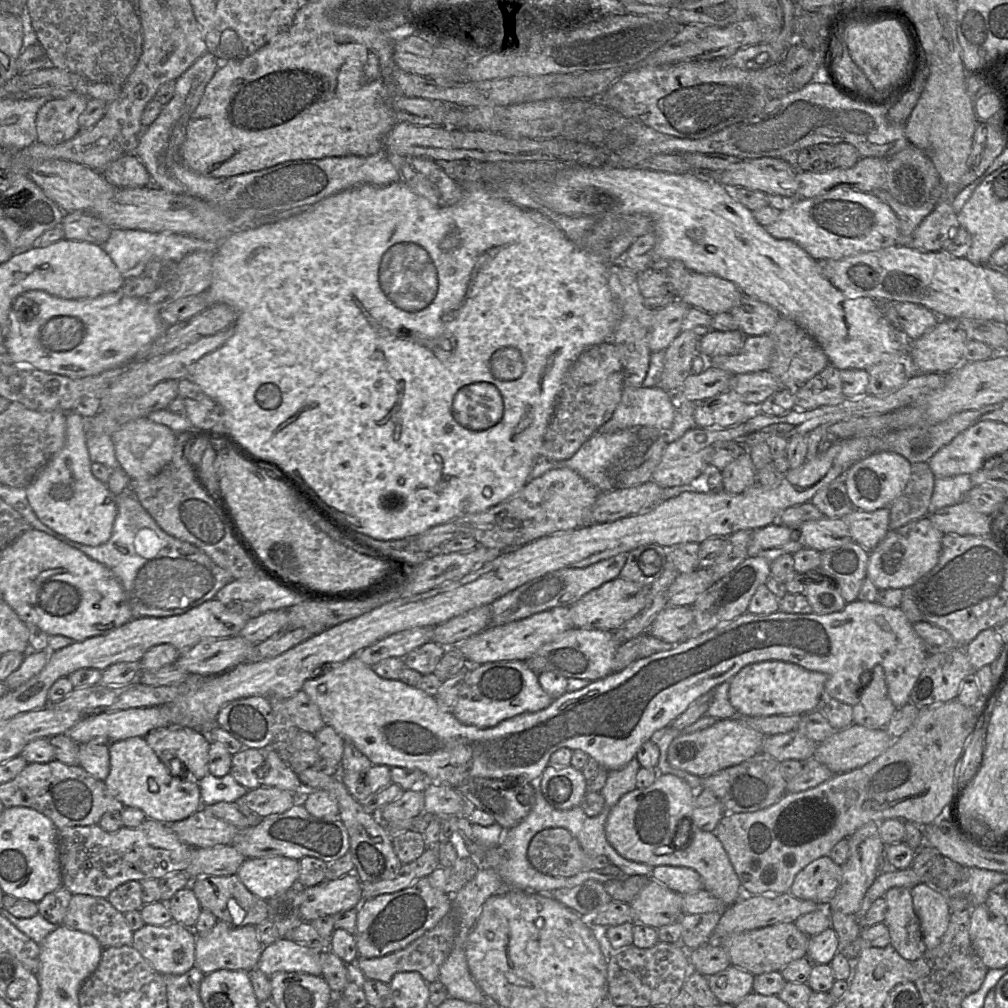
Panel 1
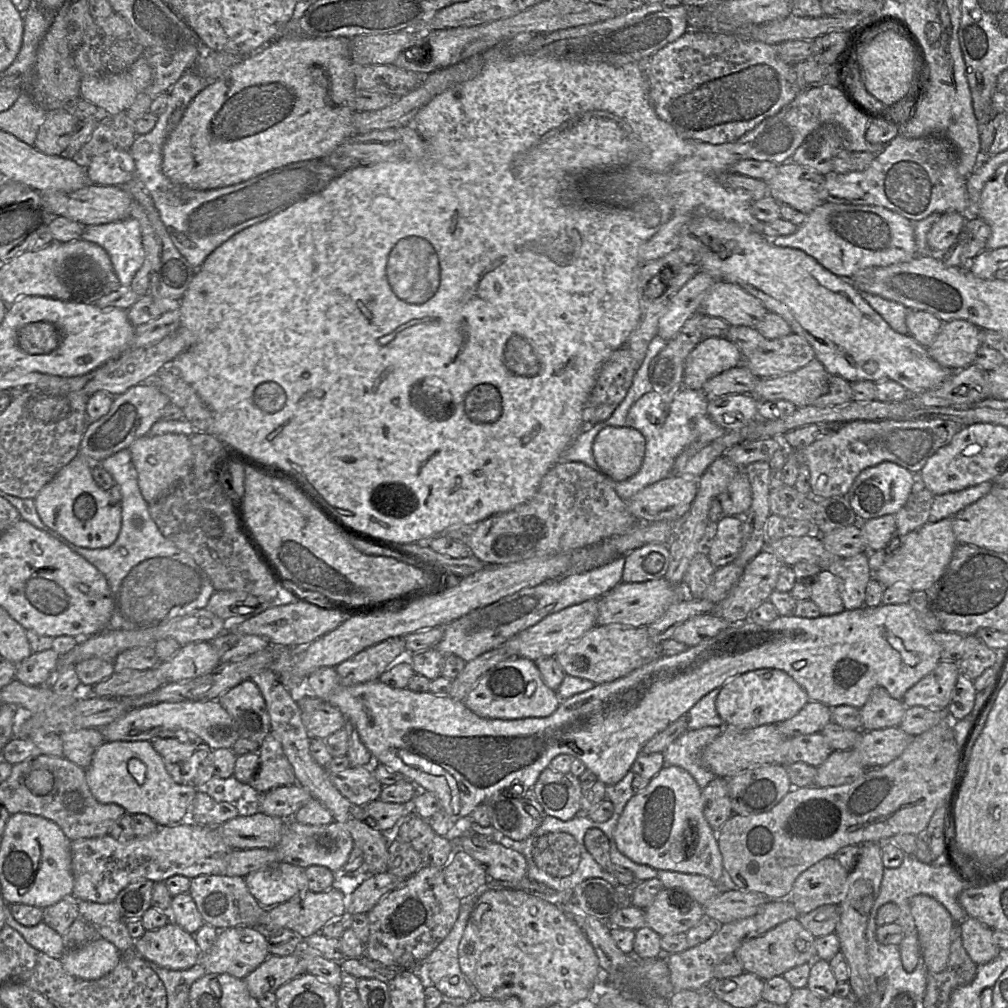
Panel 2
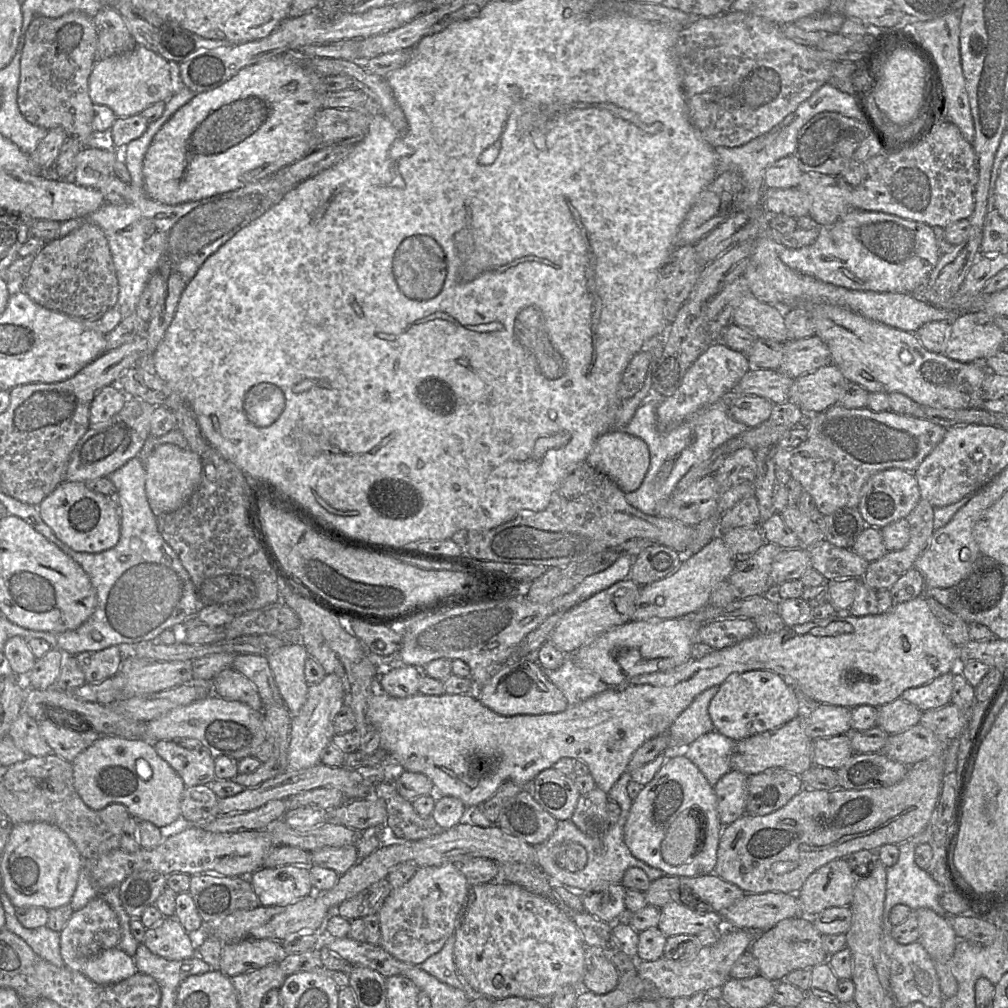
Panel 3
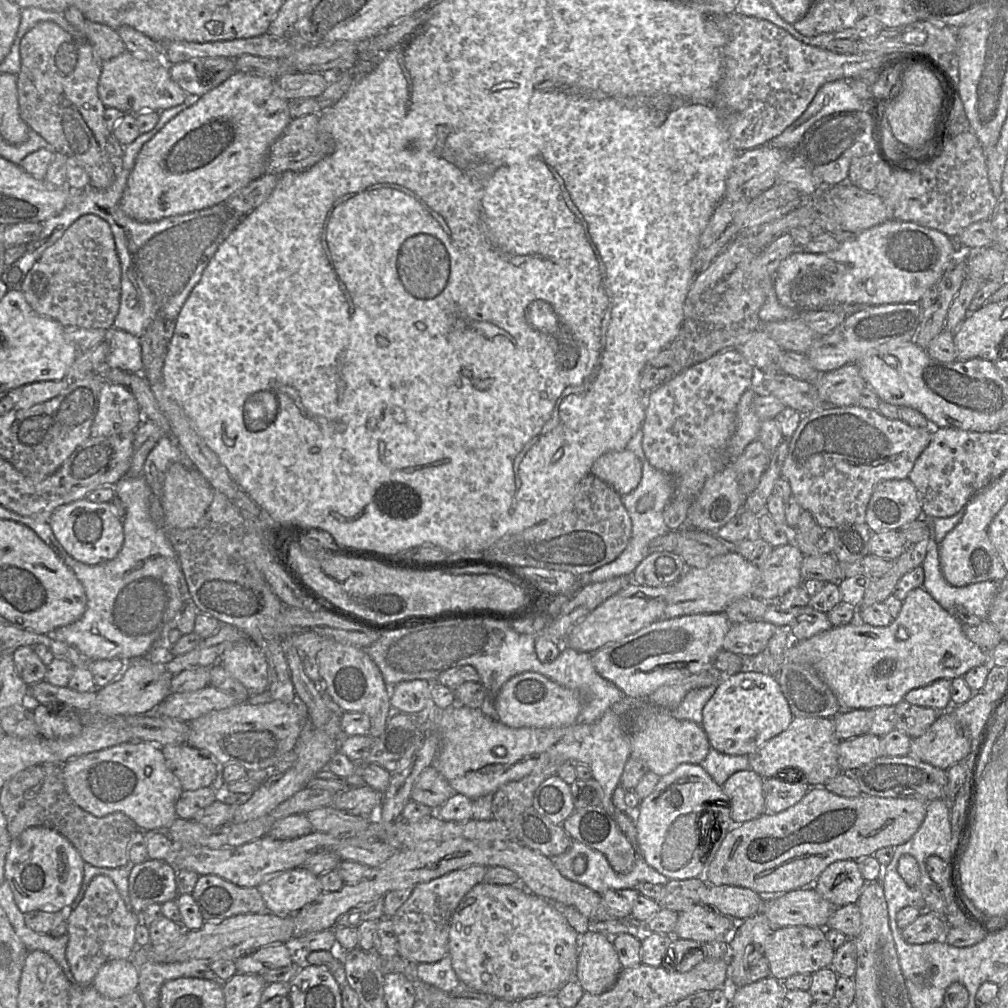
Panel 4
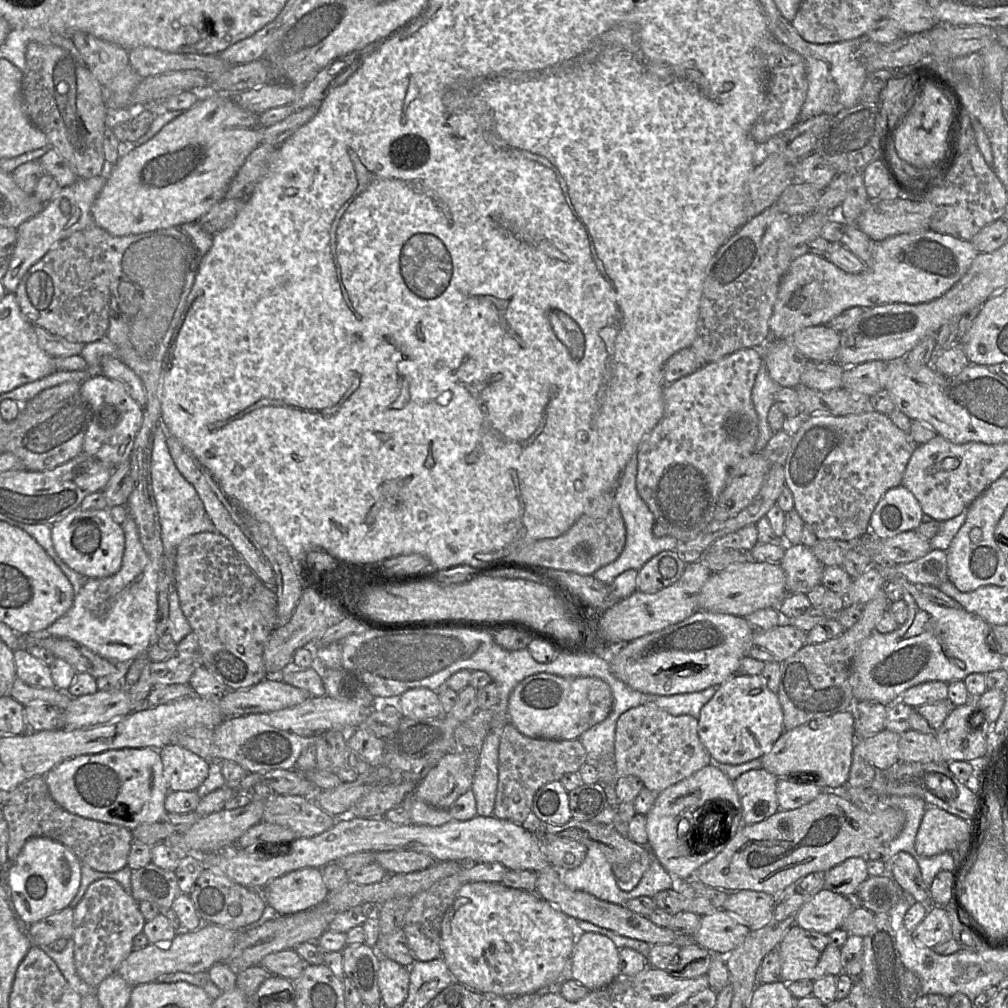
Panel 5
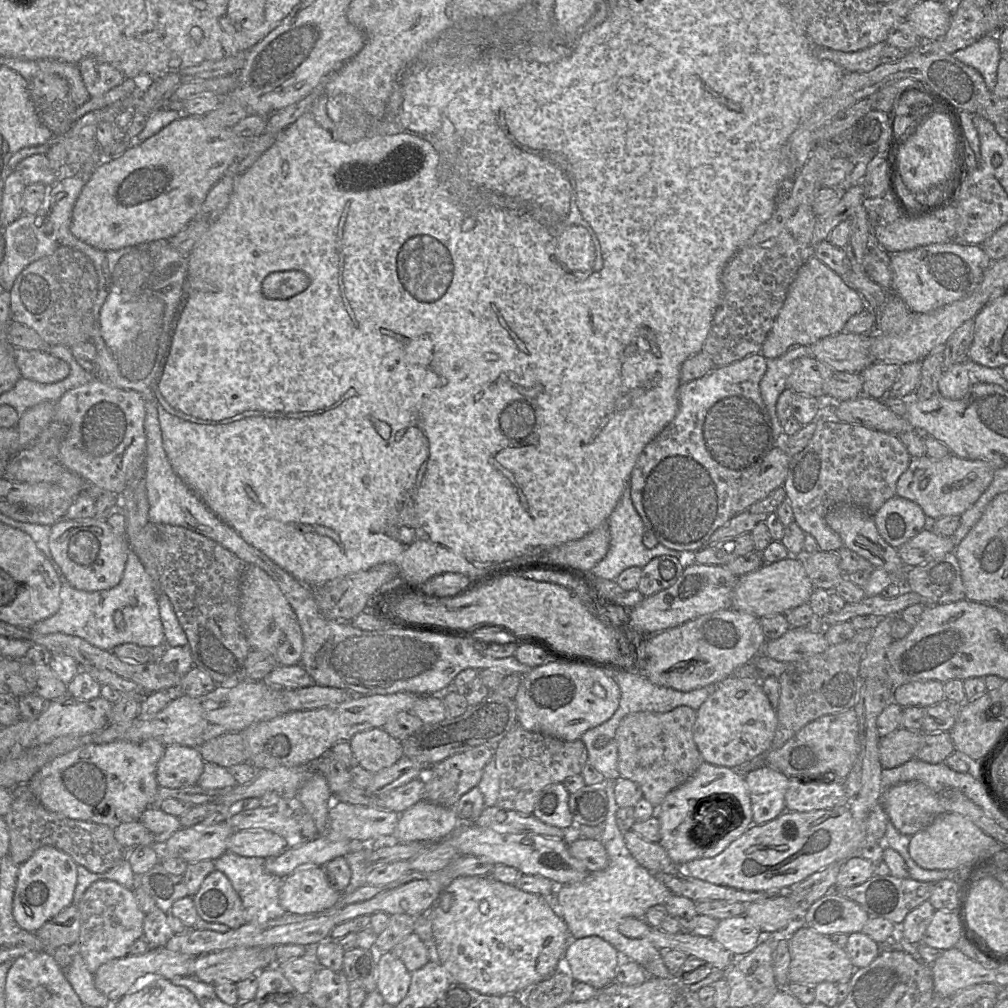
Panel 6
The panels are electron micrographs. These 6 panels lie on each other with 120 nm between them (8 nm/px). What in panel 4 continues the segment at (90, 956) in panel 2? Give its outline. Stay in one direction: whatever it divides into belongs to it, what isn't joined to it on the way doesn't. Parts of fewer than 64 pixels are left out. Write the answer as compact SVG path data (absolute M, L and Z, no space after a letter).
M131 959L105 963L96 974L93 985L103 996L116 999L137 991L139 968Z

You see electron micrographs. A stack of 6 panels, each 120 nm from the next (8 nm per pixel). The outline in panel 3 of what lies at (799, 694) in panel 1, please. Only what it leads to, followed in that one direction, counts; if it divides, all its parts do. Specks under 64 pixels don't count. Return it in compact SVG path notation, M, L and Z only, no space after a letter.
M751 670L730 676L719 685L708 707L714 730L740 741L775 730L801 714L801 704L790 682L768 670Z

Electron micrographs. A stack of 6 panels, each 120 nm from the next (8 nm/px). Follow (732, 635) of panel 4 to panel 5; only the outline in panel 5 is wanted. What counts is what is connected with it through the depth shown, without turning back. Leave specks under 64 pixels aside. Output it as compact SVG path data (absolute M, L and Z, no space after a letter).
M776 626L763 633L755 632L747 655L763 662L782 663L807 644L804 631L792 626Z

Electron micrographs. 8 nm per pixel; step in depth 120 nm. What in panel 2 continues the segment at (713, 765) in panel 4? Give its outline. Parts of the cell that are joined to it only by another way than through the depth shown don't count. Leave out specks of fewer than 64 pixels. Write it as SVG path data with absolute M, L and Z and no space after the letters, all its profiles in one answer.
M704 727L687 730L664 751L664 765L685 769L703 790L716 776L707 769L701 760L705 747L723 731L723 727Z

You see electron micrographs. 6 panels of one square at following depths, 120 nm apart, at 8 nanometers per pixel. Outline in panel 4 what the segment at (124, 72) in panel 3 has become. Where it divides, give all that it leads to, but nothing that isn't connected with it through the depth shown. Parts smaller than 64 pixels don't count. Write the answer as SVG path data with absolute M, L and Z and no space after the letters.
M128 51L102 63L98 83L98 94L105 107L116 108L125 114L139 114L144 111L157 111L172 108L186 101L188 94L170 76L170 66L163 60L141 60Z

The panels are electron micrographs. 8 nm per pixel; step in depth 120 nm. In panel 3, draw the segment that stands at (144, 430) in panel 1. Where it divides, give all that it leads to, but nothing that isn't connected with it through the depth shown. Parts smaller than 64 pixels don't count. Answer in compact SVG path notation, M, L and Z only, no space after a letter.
M166 443L156 447L144 463L145 490L154 515L171 513L182 507L198 488L201 481L201 457L191 449Z

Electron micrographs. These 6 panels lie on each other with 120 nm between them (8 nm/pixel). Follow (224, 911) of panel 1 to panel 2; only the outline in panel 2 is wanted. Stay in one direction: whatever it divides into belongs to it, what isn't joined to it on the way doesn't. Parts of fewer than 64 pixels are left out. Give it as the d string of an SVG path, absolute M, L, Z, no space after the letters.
M201 875L191 879L189 894L194 899L204 923L215 927L217 930L246 926L263 929L263 917L267 911L250 893L244 877Z

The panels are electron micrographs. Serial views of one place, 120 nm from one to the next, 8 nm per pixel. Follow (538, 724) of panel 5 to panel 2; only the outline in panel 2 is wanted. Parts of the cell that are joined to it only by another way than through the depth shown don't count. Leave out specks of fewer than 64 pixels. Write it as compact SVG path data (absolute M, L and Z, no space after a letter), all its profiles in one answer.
M518 657L502 661L484 673L463 702L482 718L513 720L547 717L559 707L561 699L544 684L536 662Z

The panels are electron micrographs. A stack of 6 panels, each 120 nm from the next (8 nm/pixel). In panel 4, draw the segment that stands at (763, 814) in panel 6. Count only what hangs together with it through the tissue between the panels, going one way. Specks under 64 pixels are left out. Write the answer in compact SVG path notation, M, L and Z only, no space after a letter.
M751 769L731 775L722 785L730 799L731 819L734 825L757 818L765 813L763 779Z

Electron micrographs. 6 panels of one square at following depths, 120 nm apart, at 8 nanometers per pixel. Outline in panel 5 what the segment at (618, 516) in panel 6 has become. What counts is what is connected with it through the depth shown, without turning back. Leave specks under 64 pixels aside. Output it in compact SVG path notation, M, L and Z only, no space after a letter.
M636 452L628 461L618 485L614 490L614 499L619 506L626 528L624 549L615 561L601 567L593 574L594 578L608 585L610 585L617 576L627 570L639 571L647 561L657 554L663 551L675 551L677 543L679 542L677 539L668 535L661 538L657 538L653 535L654 516L647 504L638 494L636 487L637 465L638 460Z

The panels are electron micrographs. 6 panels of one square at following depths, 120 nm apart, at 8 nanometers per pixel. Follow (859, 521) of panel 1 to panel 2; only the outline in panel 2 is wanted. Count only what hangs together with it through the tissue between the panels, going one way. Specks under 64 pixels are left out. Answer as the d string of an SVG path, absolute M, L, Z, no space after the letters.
M888 514L859 522L867 552L882 550L893 539L896 532L895 515Z

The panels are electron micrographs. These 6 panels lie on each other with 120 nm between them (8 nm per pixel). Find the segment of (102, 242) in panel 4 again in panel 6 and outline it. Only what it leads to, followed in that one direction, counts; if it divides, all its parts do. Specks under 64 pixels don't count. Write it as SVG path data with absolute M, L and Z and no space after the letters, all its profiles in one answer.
M62 246L18 275L10 290L10 318L35 330L50 346L71 347L90 341L97 294L98 276L92 261L81 251Z

